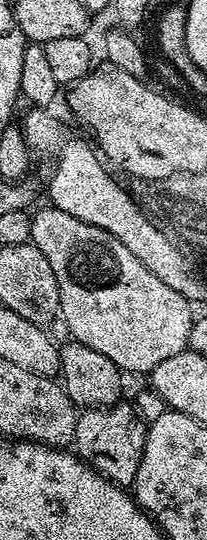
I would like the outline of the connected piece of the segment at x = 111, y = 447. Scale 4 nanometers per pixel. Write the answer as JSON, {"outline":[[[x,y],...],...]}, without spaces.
{"outline":[[[119,402],[106,408],[85,409],[79,413],[72,446],[79,459],[119,487],[126,488],[133,485],[136,471],[139,470],[146,429],[146,425],[135,414],[133,405],[128,402]]]}

